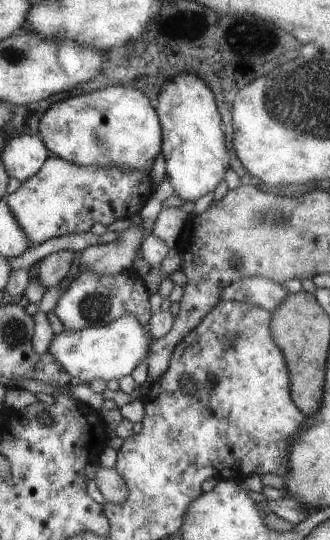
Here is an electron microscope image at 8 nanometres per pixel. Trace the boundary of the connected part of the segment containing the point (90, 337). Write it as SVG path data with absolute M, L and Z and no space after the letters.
M125 315L100 327L78 331L63 329L51 339L47 352L60 362L69 376L79 378L81 383L88 384L94 378L107 382L129 375L139 360L146 358L153 340L147 326L143 326L133 315Z

